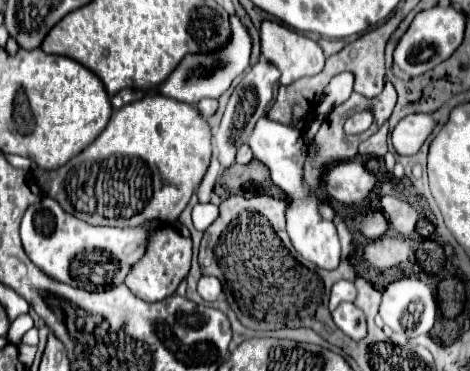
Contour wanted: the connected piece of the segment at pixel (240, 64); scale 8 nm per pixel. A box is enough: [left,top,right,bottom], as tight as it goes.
[164,16,252,104]

